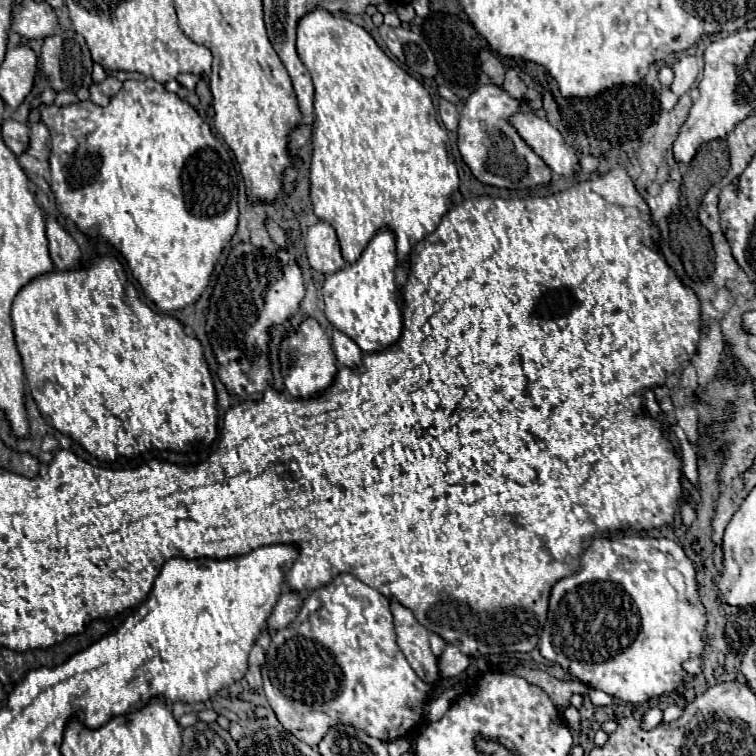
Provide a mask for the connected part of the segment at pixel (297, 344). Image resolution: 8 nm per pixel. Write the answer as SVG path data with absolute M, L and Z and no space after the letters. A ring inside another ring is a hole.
M313 318L305 320L293 336L289 336L281 342L279 362L281 362L281 374L283 374L283 380L285 380L289 394L293 398L303 398L303 400L315 398L321 392L325 392L333 384L335 374L339 370L329 338L323 332L323 328L319 326L319 322L315 322Z

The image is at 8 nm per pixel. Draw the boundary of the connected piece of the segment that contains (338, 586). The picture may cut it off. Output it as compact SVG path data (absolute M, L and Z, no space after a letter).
M341 574L329 586L309 592L295 622L273 634L267 662L263 664L263 688L281 726L315 748L327 730L339 722L363 728L369 736L379 740L407 736L413 726L421 722L423 706L427 704L433 684L423 682L399 650L389 600L355 576Z

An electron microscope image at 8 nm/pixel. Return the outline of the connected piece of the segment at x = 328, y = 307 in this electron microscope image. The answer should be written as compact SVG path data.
M387 228L379 230L369 246L363 250L361 258L355 264L347 264L335 274L327 276L323 284L325 316L327 320L343 334L347 334L365 354L383 352L389 346L397 344L403 330L401 308L397 304L397 286L395 286L395 236Z

